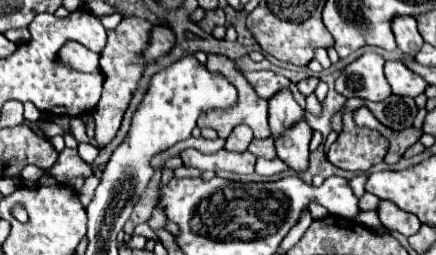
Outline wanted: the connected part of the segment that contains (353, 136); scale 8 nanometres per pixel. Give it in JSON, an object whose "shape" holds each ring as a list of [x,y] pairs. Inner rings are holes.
{"shape":[[[343,110],[343,130],[335,144],[331,144],[327,158],[333,166],[353,172],[367,172],[379,164],[387,154],[387,138],[377,130],[355,126],[351,110]]]}

